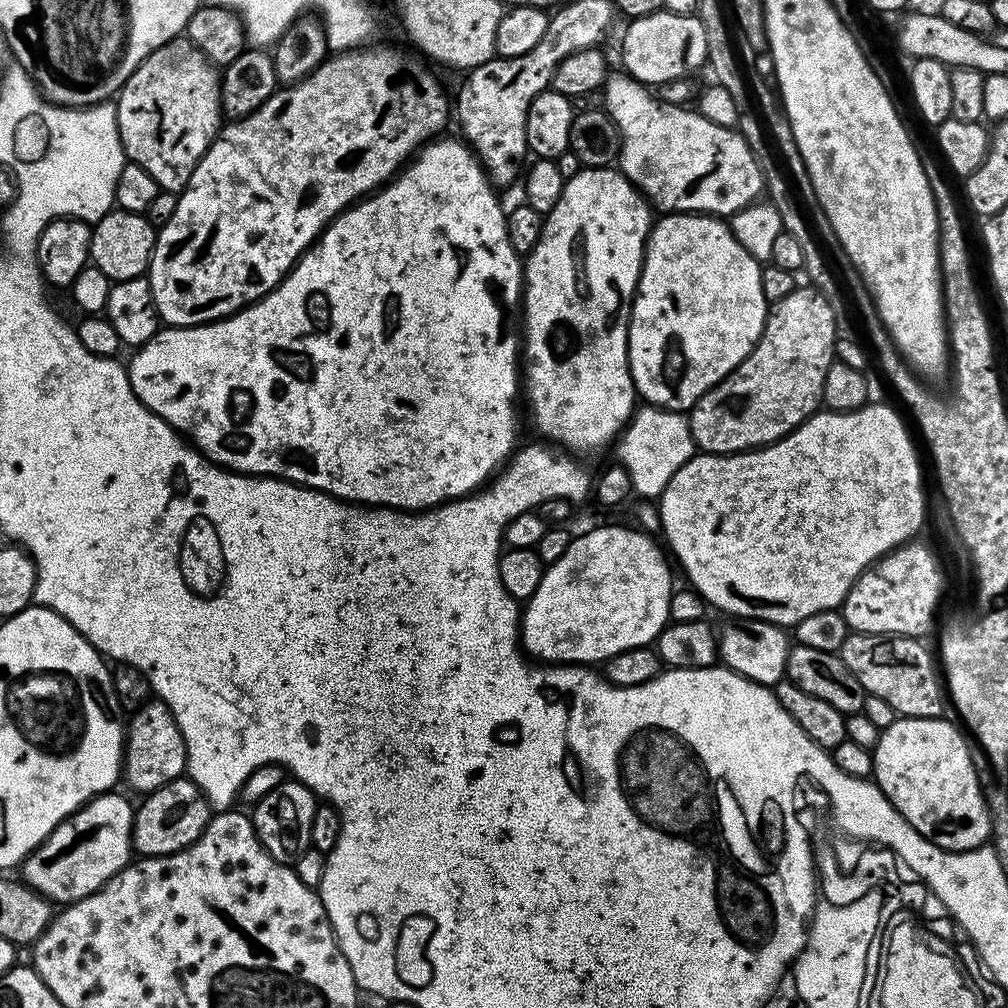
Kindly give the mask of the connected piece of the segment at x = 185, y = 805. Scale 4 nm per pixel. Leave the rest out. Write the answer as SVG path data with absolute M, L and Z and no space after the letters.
M181 778L166 782L166 786L147 793L135 809L132 818L132 847L140 858L169 856L189 848L206 830L214 813L202 790L193 780Z

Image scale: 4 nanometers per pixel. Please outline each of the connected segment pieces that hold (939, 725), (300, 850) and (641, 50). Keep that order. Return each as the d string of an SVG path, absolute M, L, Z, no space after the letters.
M897 718L892 725L883 729L878 738L875 748L871 749L872 754L872 776L874 782L882 790L882 794L886 794L886 798L898 810L898 814L902 814L902 818L906 818L906 822L910 822L910 826L914 826L917 836L924 836L926 840L934 842L934 846L945 848L948 852L969 852L975 848L983 848L989 843L992 834L992 816L988 812L988 803L984 801L984 791L980 788L980 779L974 770L974 761L972 760L972 750L969 741L966 739L965 733L959 727L948 721L948 718Z
M291 778L285 779L266 798L262 798L254 805L250 812L250 819L256 836L264 849L280 864L295 865L302 854L306 854L312 847L310 826L314 823L314 810L318 797L305 784Z
M659 11L651 12L648 16L637 16L627 25L625 40L622 45L624 51L623 71L639 80L645 86L669 85L673 81L683 80L691 77L691 72L696 72L700 67L705 67L708 59L706 30L696 14L683 16L673 12Z

